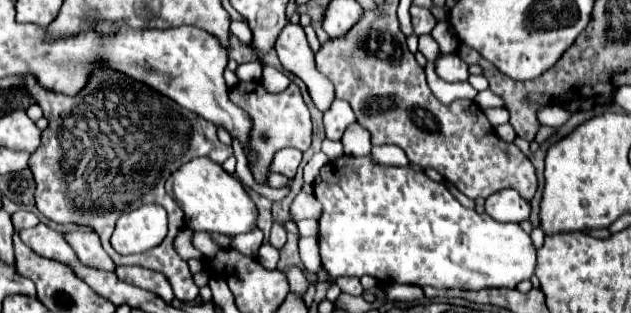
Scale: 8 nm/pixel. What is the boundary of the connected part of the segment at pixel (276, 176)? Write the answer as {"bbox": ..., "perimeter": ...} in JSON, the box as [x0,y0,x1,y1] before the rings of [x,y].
{"bbox":[267,169,289,189],"perimeter":[[[267,169],[267,185],[275,187],[275,189],[281,189],[281,187],[289,185],[289,179],[285,175],[281,175],[281,173],[275,173],[275,171]]]}

